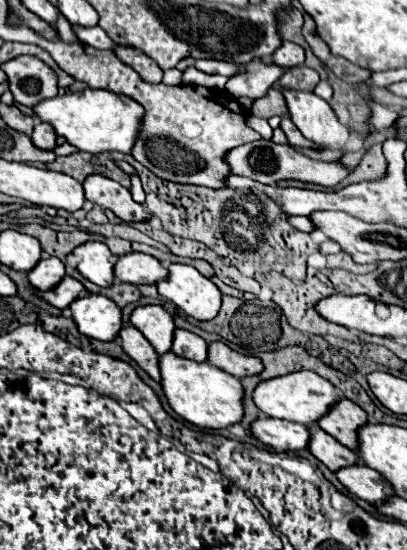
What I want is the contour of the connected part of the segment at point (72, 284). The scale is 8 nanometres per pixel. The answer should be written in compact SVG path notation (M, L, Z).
M64 276L62 284L58 284L58 288L54 288L54 292L38 292L44 300L48 300L52 306L64 310L68 308L76 298L80 298L80 292L84 290L84 286L72 278L72 276Z

